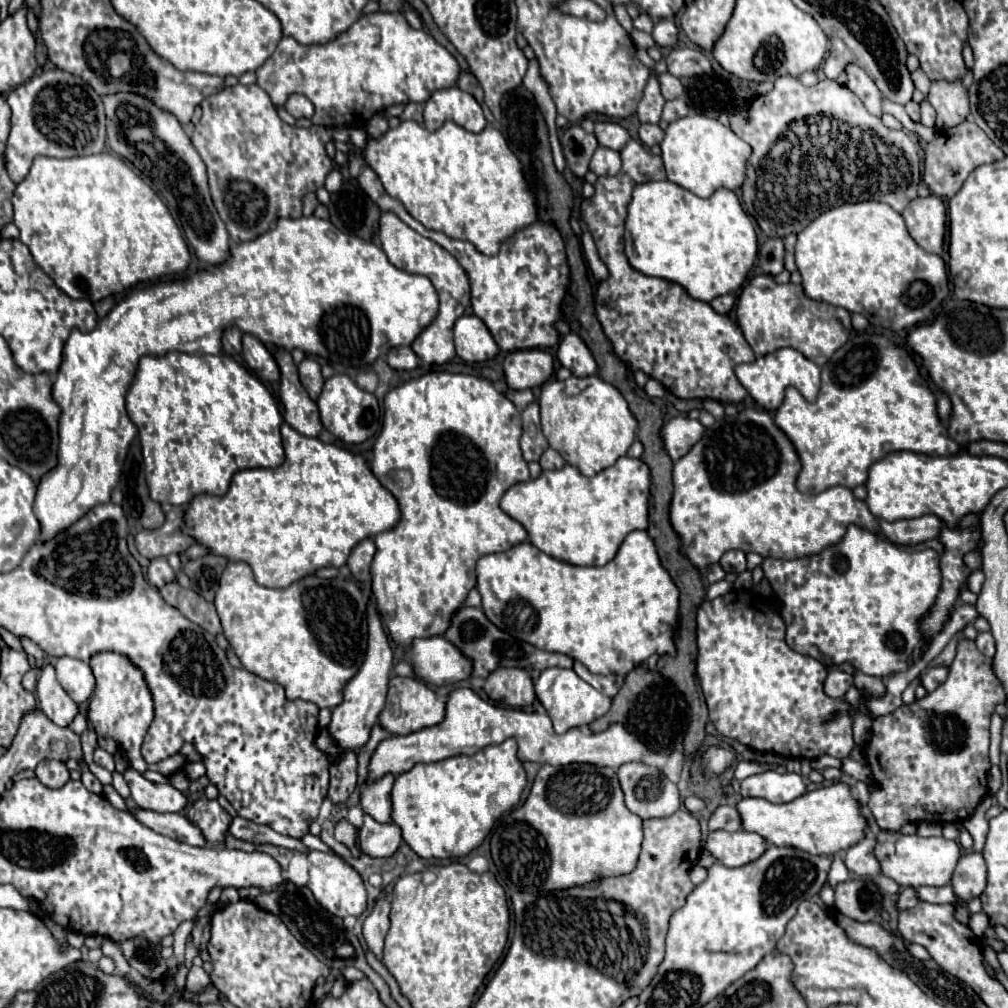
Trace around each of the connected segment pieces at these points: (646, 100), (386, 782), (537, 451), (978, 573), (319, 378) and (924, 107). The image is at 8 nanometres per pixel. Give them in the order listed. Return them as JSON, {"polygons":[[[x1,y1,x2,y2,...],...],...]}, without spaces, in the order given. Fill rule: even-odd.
{"polygons":[[[651,75,647,86,645,86,645,94,643,94,639,108,637,108,639,120,657,124,661,120,663,104,665,104,665,98,661,96,660,84,657,82,657,77]],[[385,774,379,780,365,782,361,790,361,808,365,814,375,818,377,822,389,822,391,820,391,786,395,776]],[[531,402,527,404,527,408,521,414,521,422,523,422,523,436,521,436,521,450,523,450,523,458,527,462,531,460,539,460,539,456,543,454,543,450,547,448,547,440,541,434,541,424,539,424,539,404]],[[973,570,967,578,967,588,973,592,973,594,979,594,981,592,981,586,983,586,983,580,985,580,985,574,983,570]],[[305,358,299,364,299,376,301,376,301,384,307,390,311,400,317,400,317,396,321,396,321,388,323,388,323,374,321,374,321,366,313,360,313,358]],[[921,102,921,124,929,128,935,126,935,112,933,112,933,106,927,102]]]}

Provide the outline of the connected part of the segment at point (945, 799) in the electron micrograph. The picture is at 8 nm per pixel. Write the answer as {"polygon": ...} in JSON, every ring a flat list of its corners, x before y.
{"polygon":[[961,638,957,646,957,656,949,668,949,678,925,698,913,704,903,704,887,716,873,718,871,738,863,746,863,756,871,768,871,778,877,790,871,792,869,808,881,830,899,830,907,822,963,822,969,818,981,796,989,792,987,772,989,762,989,718,999,702,1005,702,1005,692,1001,682,993,674,993,660,983,656,975,642]]}

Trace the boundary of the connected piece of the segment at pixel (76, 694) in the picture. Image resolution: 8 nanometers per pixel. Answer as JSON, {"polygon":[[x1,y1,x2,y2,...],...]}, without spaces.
{"polygon":[[57,658,55,672,57,680,61,682,61,686,71,696,73,702,83,704,89,700,95,688,95,676,87,662,77,658]]}

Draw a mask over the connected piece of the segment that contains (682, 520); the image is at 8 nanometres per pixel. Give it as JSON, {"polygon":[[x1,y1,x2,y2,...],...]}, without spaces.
{"polygon":[[755,408,741,410,735,418,721,418,705,430,703,438,673,464,673,498,669,506,671,526,681,538,681,552,705,576,709,564,717,564,727,550,757,552,763,558,801,558,817,554,825,546,837,544,849,524,857,524,871,532,877,530,877,520,867,504,857,500,845,486,835,486,819,494,801,494,795,488,801,462,787,436,773,424,773,418]]}

